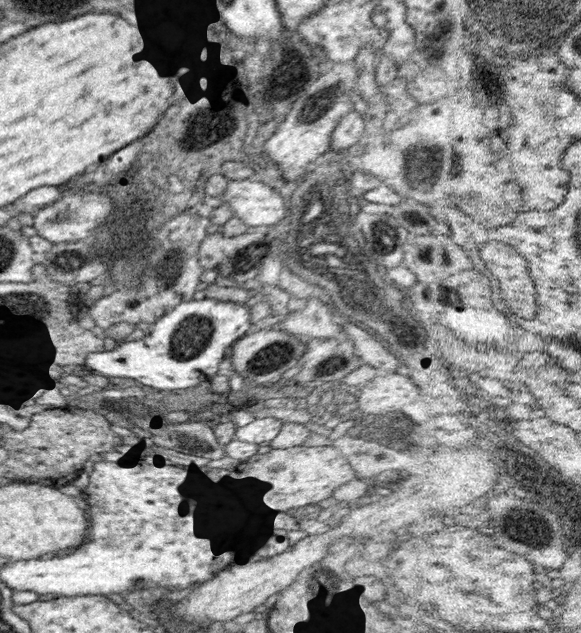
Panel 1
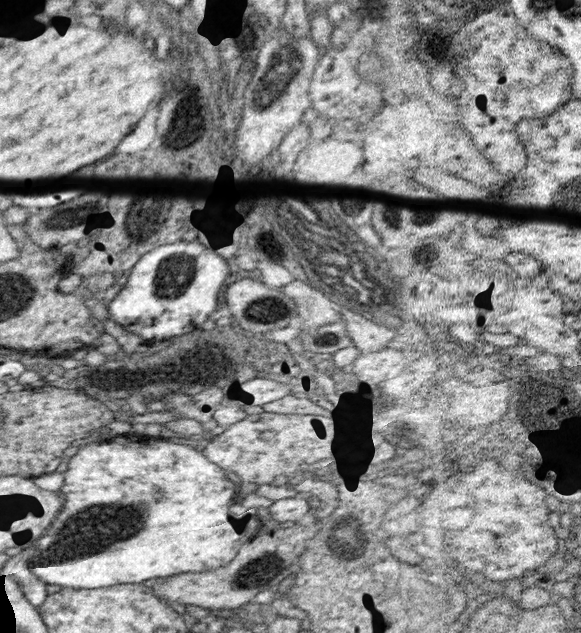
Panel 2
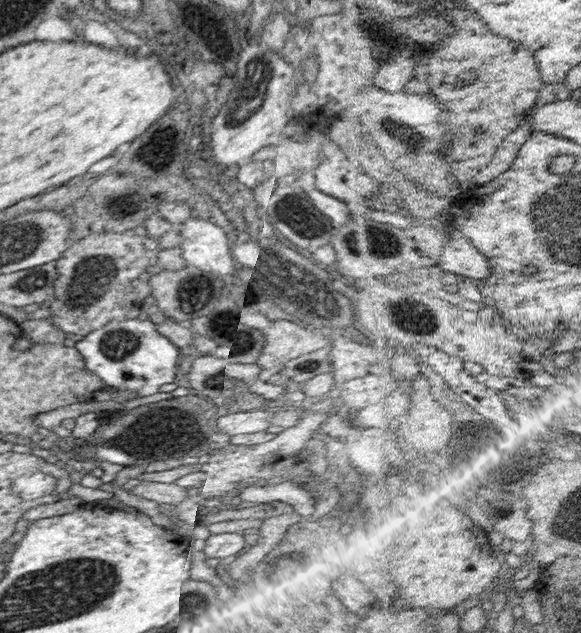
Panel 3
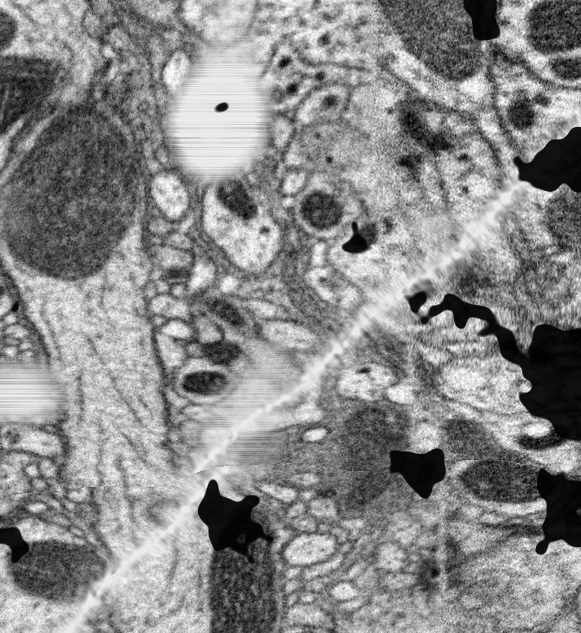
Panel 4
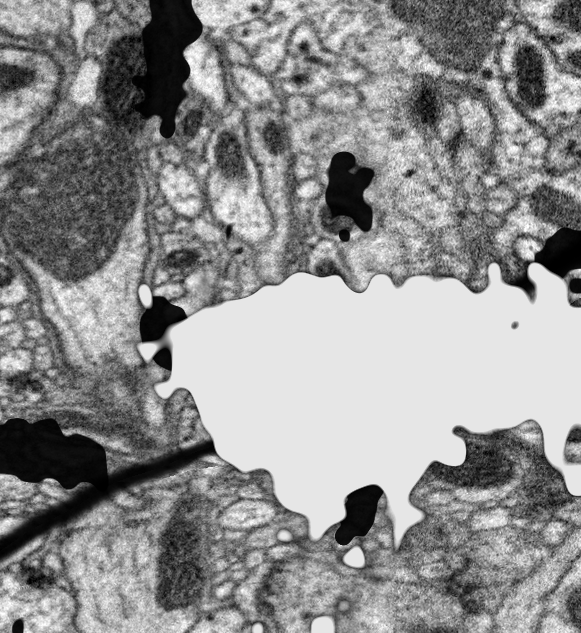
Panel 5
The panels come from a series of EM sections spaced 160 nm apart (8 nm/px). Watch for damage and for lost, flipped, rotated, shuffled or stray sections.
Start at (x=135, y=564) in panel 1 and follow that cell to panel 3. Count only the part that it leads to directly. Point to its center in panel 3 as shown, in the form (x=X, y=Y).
(x=99, y=578)

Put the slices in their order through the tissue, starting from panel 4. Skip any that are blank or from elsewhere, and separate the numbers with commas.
4, 5, 1, 2, 3

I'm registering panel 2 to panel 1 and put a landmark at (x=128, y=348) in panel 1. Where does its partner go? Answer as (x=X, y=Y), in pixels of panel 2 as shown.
(x=107, y=314)

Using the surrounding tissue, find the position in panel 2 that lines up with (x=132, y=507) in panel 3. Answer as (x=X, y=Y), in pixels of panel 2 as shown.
(x=178, y=443)

